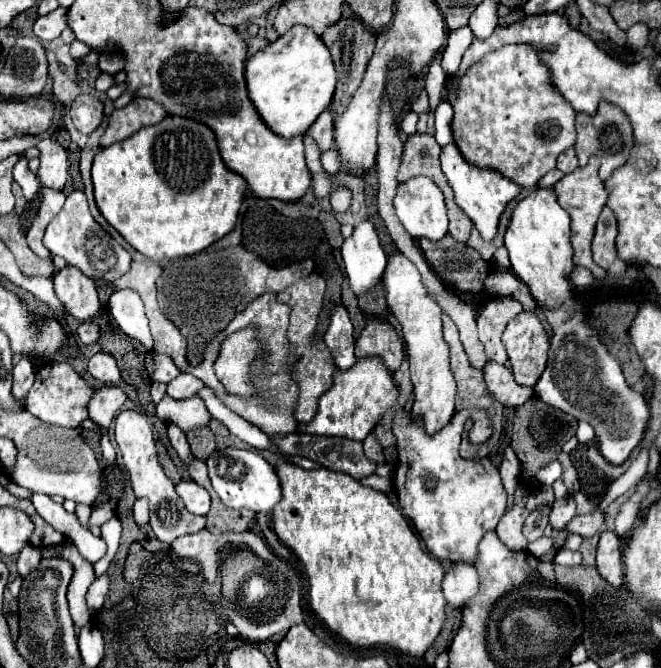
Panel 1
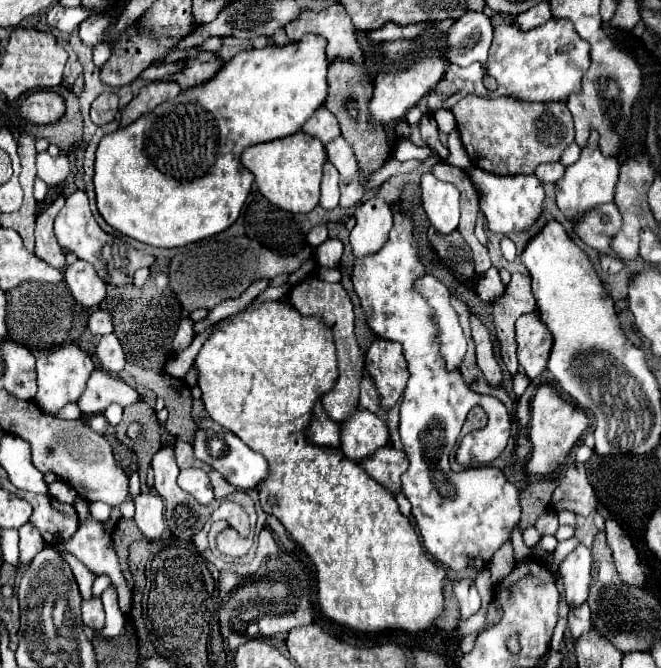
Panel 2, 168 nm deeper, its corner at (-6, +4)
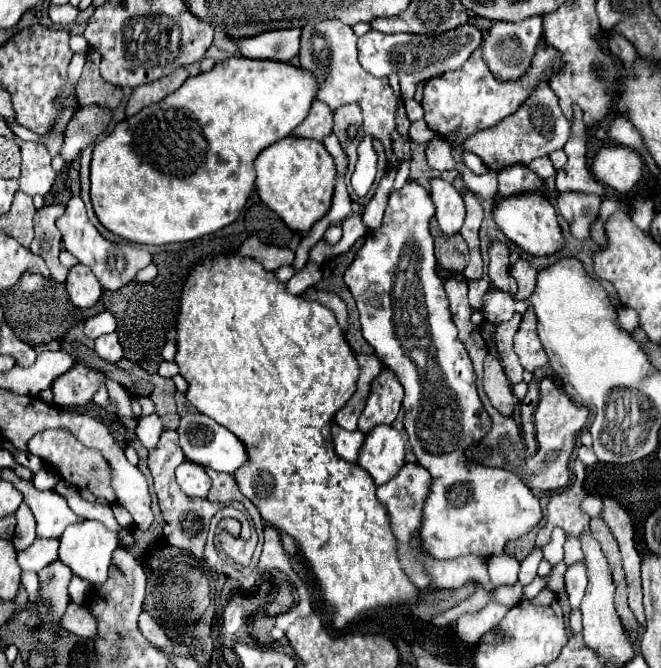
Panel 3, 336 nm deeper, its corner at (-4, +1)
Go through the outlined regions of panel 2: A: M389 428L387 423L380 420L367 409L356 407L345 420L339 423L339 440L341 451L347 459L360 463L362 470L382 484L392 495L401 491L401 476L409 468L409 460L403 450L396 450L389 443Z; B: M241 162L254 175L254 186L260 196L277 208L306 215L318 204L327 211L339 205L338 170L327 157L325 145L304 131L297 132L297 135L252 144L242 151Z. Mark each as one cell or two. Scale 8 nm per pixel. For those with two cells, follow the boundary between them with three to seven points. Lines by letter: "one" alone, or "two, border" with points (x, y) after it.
A: two, border (389, 444), (378, 447), (359, 462)
B: two, border (327, 157), (322, 165), (319, 203)

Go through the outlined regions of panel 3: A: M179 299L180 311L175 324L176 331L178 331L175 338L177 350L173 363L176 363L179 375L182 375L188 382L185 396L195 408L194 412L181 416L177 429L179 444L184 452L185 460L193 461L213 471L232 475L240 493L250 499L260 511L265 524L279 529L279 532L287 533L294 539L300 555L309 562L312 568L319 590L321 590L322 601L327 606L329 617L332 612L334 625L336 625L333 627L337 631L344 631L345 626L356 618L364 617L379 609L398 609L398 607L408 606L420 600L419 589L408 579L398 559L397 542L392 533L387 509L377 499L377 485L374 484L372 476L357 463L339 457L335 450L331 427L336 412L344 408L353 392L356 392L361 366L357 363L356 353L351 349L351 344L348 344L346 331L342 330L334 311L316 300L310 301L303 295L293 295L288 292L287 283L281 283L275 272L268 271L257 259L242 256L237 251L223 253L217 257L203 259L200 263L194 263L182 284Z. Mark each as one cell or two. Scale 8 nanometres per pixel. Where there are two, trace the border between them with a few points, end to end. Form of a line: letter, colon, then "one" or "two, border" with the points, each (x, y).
A: two, border (195, 411), (211, 416), (219, 424), (225, 426), (242, 443), (247, 459), (233, 476)

